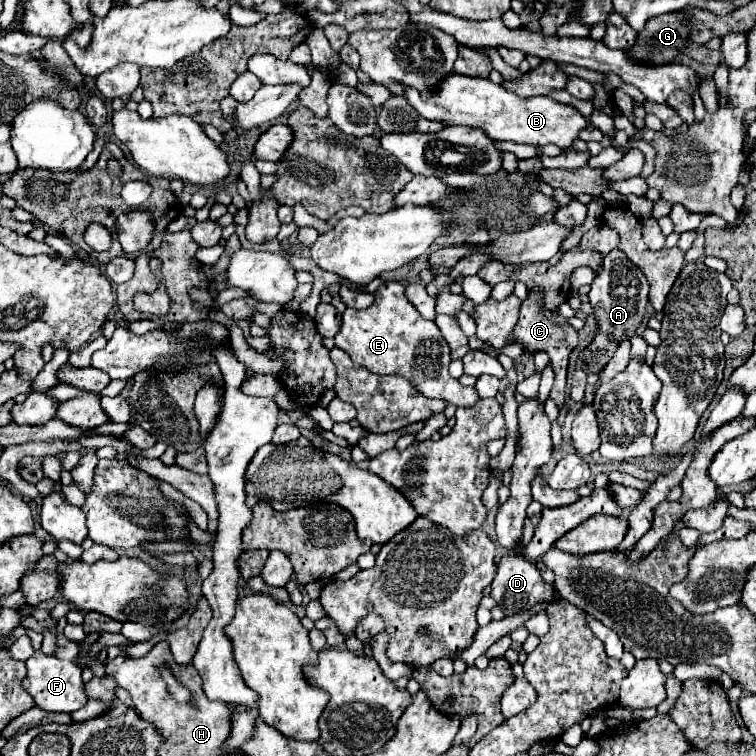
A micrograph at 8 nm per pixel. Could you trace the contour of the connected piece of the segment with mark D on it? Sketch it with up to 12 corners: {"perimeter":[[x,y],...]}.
{"perimeter":[[527,516],[518,550],[496,564],[492,594],[506,616],[554,598],[524,558],[534,526]]}

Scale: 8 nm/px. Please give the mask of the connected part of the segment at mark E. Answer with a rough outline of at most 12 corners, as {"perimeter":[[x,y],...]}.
{"perimeter":[[388,282],[334,336],[356,364],[428,398],[474,408],[448,374],[450,348]]}

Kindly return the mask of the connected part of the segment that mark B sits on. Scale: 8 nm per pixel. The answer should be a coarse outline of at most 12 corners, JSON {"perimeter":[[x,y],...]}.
{"perimeter":[[448,74],[424,100],[428,120],[492,140],[562,150],[588,120],[548,96],[520,98],[488,78]]}

